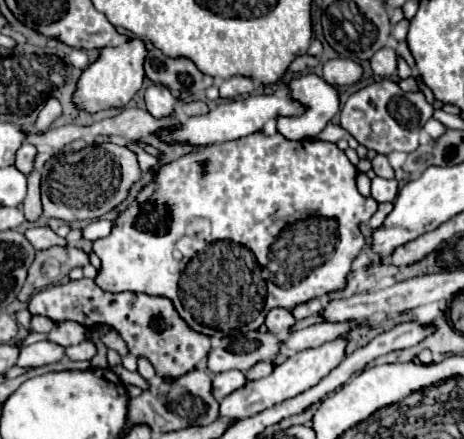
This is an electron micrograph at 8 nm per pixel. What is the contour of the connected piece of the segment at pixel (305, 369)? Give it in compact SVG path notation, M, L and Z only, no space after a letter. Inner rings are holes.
M338 337L330 343L324 343L324 345L314 347L314 349L304 349L304 351L288 357L282 365L274 367L274 371L268 377L262 377L258 381L248 381L244 387L240 387L234 393L230 393L228 397L224 397L220 403L220 417L246 419L246 417L252 417L252 415L256 415L264 409L270 409L278 403L284 403L286 399L292 399L296 395L304 393L306 389L320 383L344 359L346 345L348 345L348 339Z

